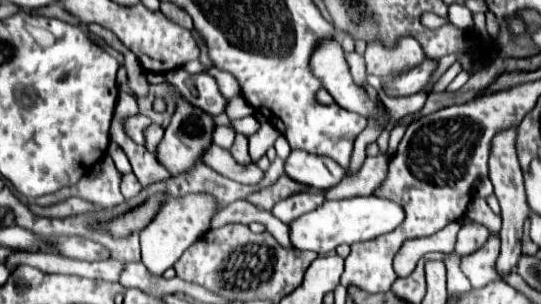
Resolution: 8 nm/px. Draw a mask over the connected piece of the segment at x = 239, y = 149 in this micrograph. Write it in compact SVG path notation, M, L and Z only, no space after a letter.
M243 134L235 136L235 142L231 146L231 156L239 164L251 164L251 158L249 158L249 152L247 152L247 136L243 136Z

